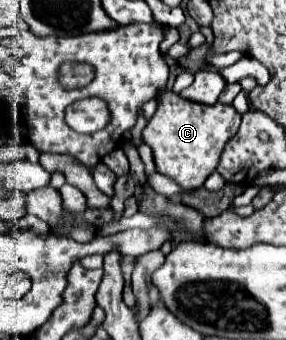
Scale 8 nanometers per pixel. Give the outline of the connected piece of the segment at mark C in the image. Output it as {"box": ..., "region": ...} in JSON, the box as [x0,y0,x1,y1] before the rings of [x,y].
{"box":[142,89,240,189],"region":[[[160,89],[156,99],[158,109],[142,131],[144,143],[150,145],[154,153],[156,169],[158,173],[174,179],[184,189],[198,189],[204,185],[208,175],[216,171],[226,141],[230,141],[230,137],[234,137],[238,131],[240,115],[232,105],[202,105],[188,101],[168,89]]]}

